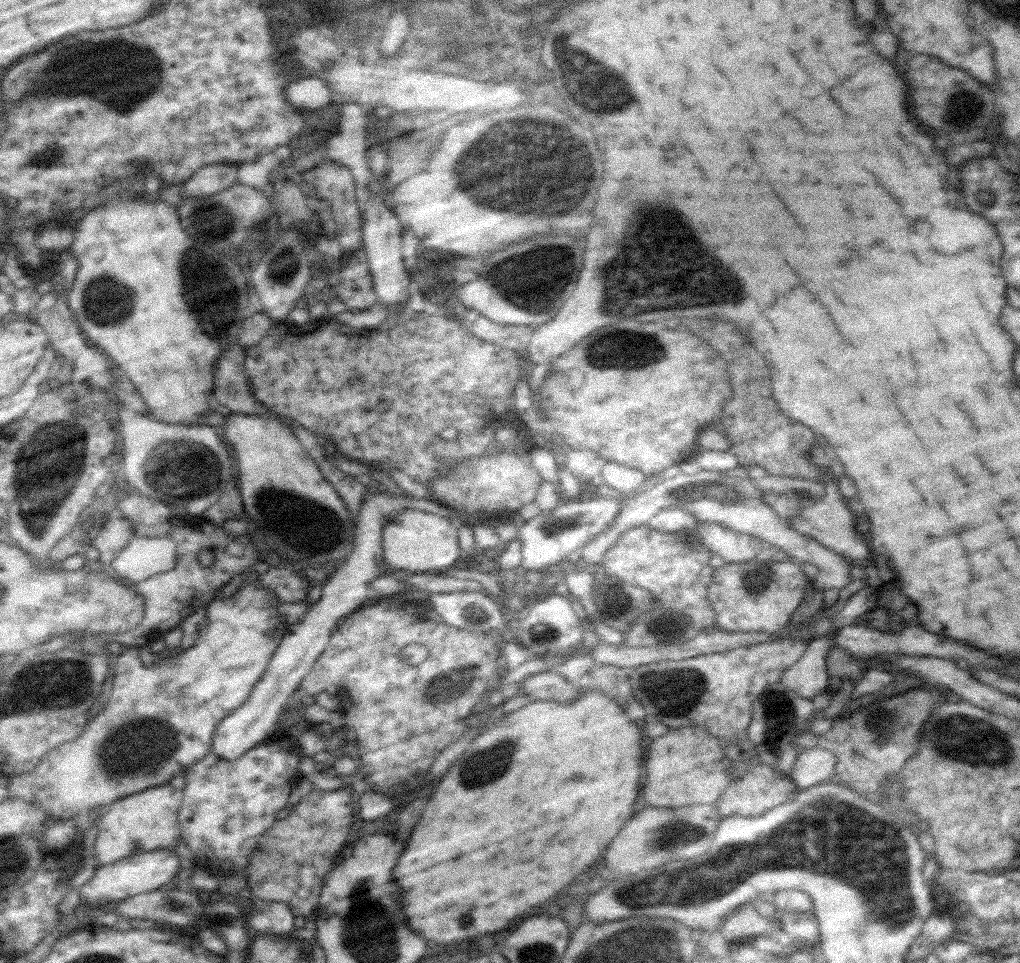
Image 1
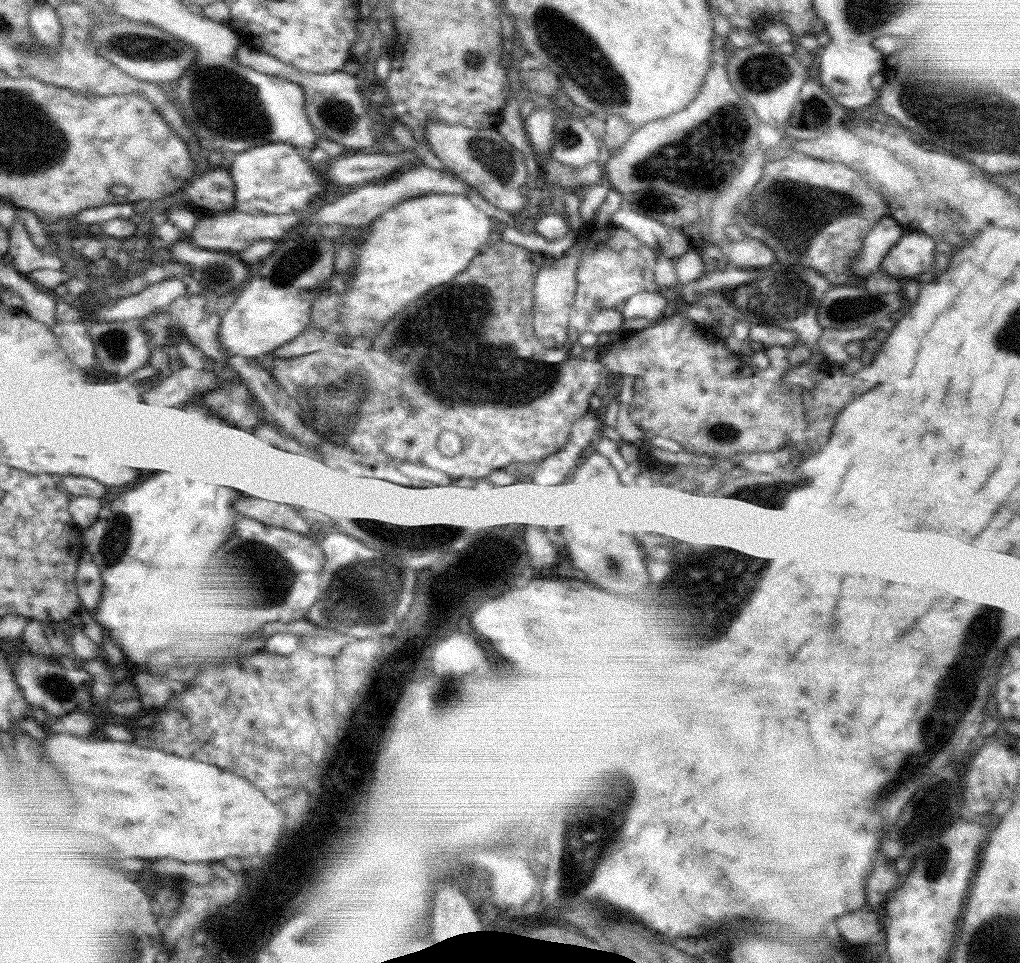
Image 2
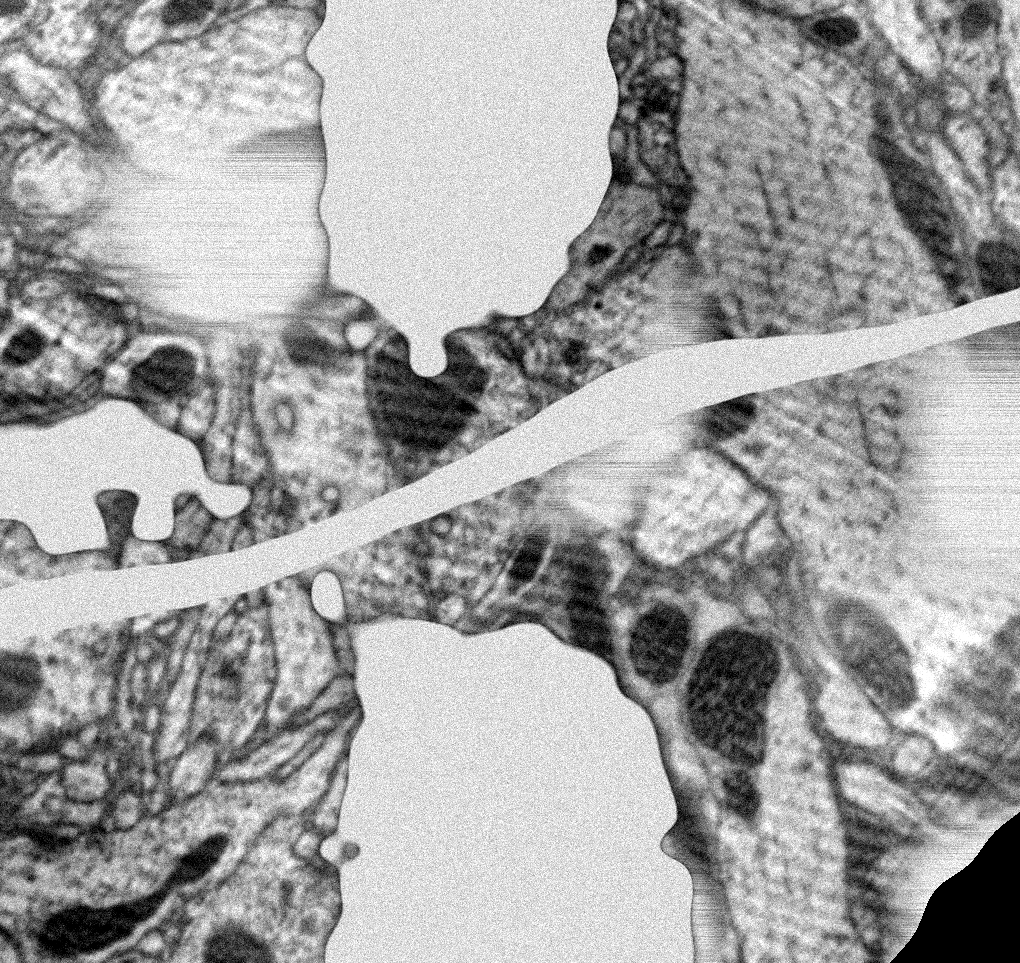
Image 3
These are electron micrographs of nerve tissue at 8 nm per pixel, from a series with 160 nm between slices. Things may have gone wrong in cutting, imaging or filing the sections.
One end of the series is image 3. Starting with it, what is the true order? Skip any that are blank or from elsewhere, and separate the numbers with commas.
3, 2, 1

